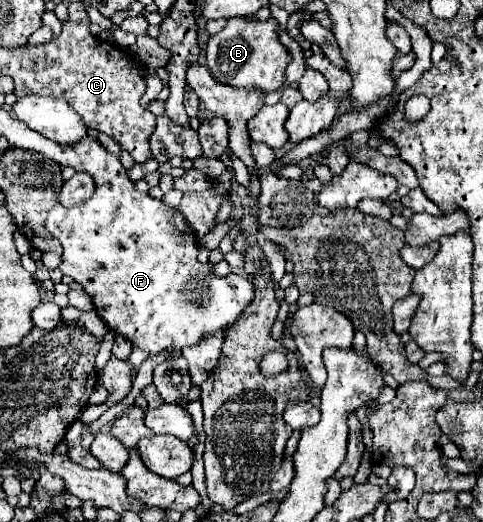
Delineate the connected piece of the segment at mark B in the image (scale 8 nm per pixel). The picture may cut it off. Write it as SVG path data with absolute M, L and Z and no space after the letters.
M235 16L227 20L227 26L209 38L205 60L215 80L233 86L277 90L285 82L285 68L291 62L291 52L279 42L277 20L259 20L255 16Z

